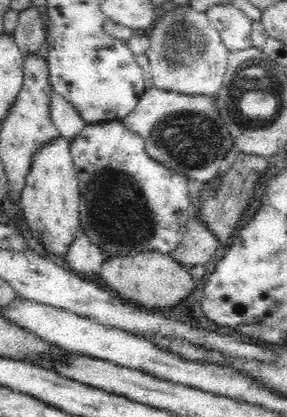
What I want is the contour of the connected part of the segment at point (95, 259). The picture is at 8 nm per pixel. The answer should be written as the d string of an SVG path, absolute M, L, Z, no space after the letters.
M81 230L76 233L75 241L66 256L70 269L80 275L100 275L105 259L98 246L94 246Z

